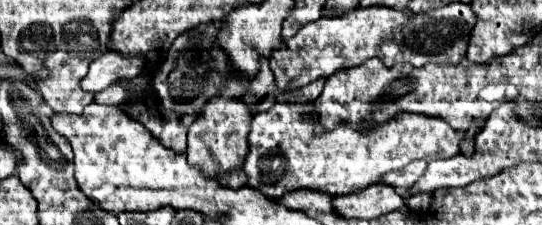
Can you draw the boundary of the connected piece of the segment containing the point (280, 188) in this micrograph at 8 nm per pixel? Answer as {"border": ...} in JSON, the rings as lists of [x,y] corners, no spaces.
{"border":[[[314,102],[274,104],[268,112],[254,114],[248,136],[248,164],[244,160],[244,172],[248,176],[246,186],[254,186],[266,194],[266,198],[282,198],[292,190],[318,190],[330,196],[350,194],[364,190],[366,186],[378,182],[382,174],[400,170],[412,160],[432,162],[438,158],[452,158],[460,152],[460,140],[478,132],[476,126],[468,132],[456,132],[444,120],[402,114],[398,120],[390,120],[370,128],[368,132],[358,132],[348,124],[340,124],[334,132],[312,136],[314,120],[302,120],[300,114],[313,107]]]}

